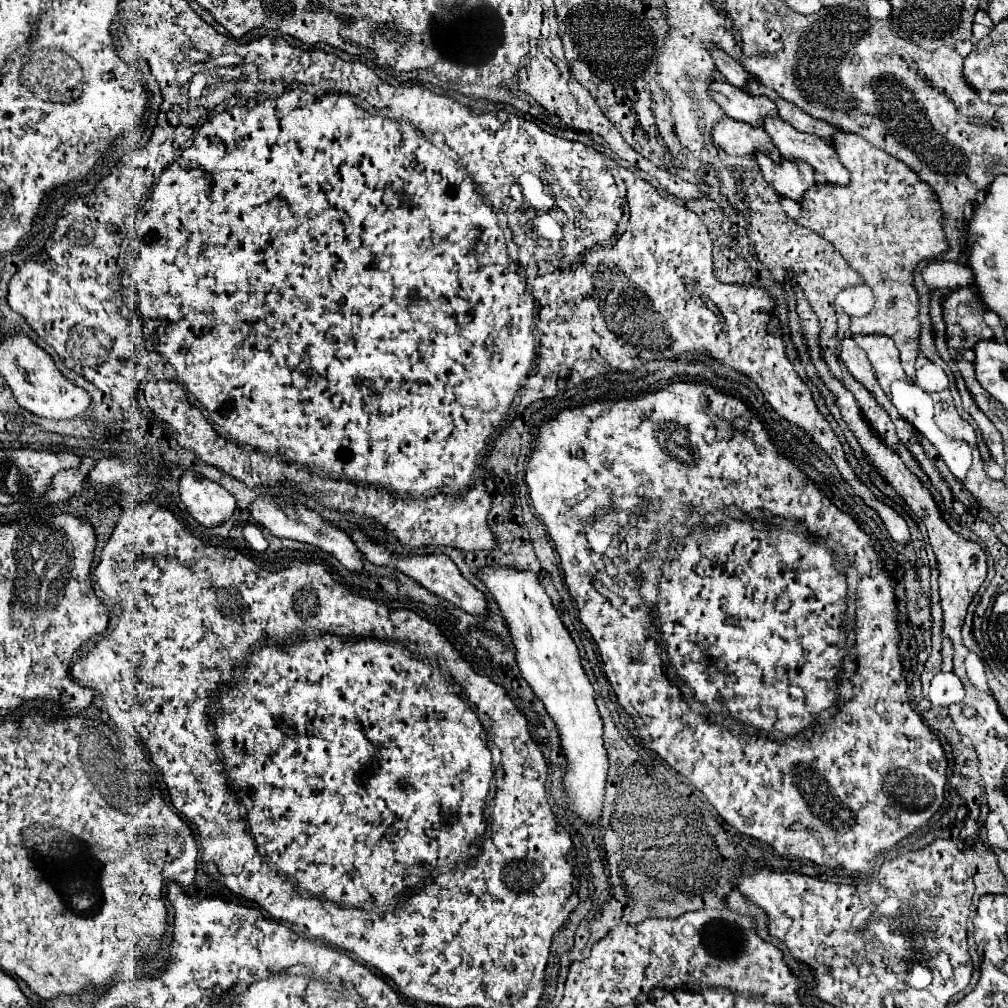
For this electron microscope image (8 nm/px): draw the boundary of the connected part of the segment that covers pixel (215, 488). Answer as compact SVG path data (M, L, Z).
M196 472L182 474L180 498L192 518L208 528L230 520L236 508L234 496L230 496L220 484L214 484Z

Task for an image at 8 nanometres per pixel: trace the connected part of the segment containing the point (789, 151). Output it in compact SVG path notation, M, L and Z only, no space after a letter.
M766 116L762 128L772 138L784 158L798 158L822 174L830 184L848 184L848 172L842 168L832 144L814 134L804 134L792 128L778 116Z

